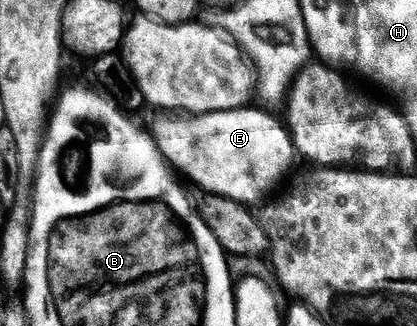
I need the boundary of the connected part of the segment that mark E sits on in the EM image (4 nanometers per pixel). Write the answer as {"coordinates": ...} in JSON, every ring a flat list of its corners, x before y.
{"coordinates":[[217,111,207,115,162,117,152,126,154,143,175,172,187,175,203,192,255,205,286,174,296,160,294,140,285,126,262,111]]}

